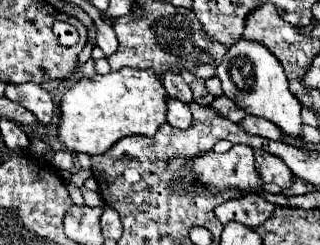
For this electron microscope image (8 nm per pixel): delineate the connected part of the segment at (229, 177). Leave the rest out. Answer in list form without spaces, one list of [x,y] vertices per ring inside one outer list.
[[[235,144],[225,154],[207,152],[191,160],[189,168],[201,182],[205,182],[205,186],[209,186],[209,190],[215,192],[223,192],[233,186],[245,194],[251,194],[263,186],[255,170],[253,148],[245,144]]]

